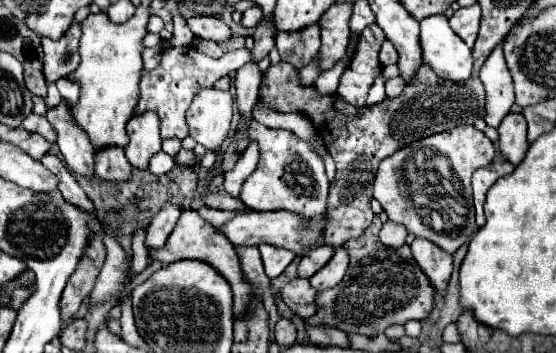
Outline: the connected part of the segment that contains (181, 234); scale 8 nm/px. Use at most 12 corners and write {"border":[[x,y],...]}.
{"border":[[183,210],[153,260],[207,262],[233,290],[235,320],[255,290],[233,244],[195,210]]}

